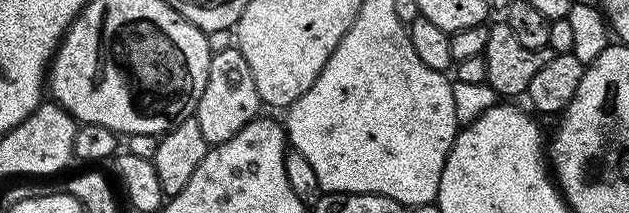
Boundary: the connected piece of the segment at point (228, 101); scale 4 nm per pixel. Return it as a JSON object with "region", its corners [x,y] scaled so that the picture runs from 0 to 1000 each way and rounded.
{"region":[[[377,216],[337,239],[332,291],[332,366],[326,385],[326,441],[313,498],[308,559],[320,592],[320,629],[331,681],[340,685],[370,648],[397,563],[407,559],[415,526],[415,474],[409,441],[409,385],[402,385],[402,329],[390,291],[390,254]]]}

